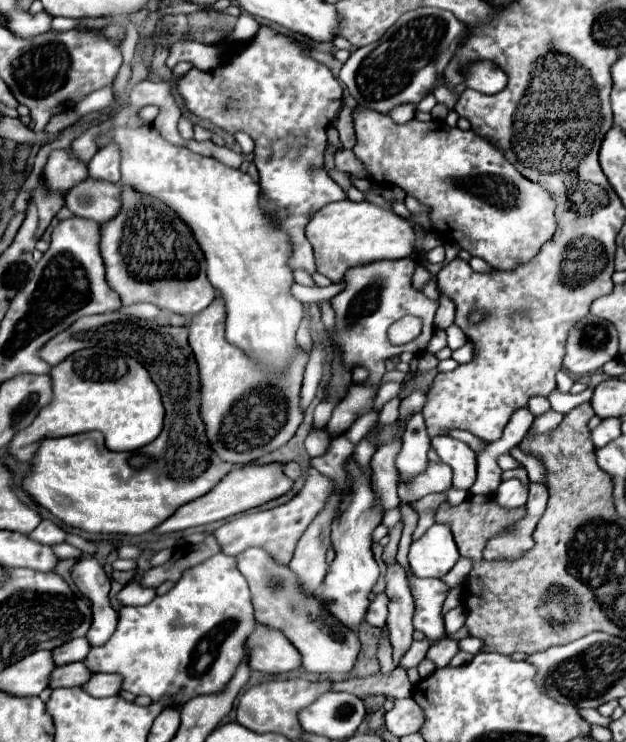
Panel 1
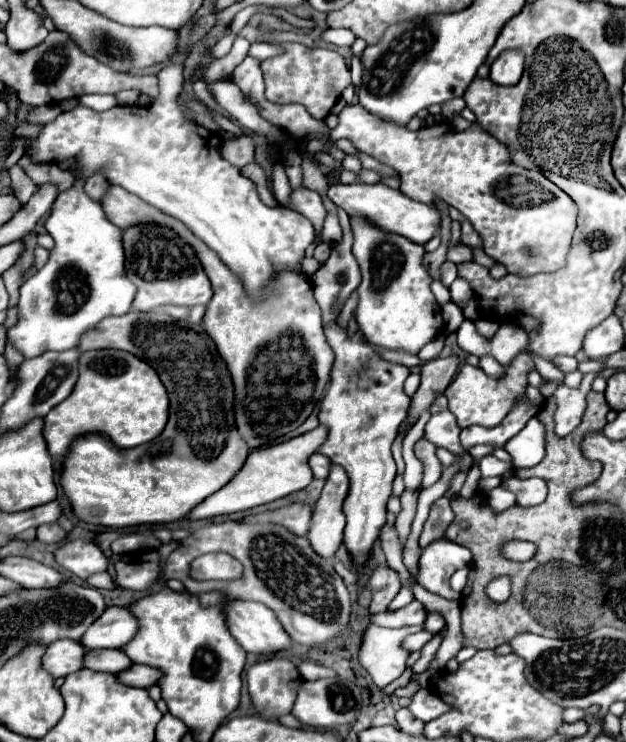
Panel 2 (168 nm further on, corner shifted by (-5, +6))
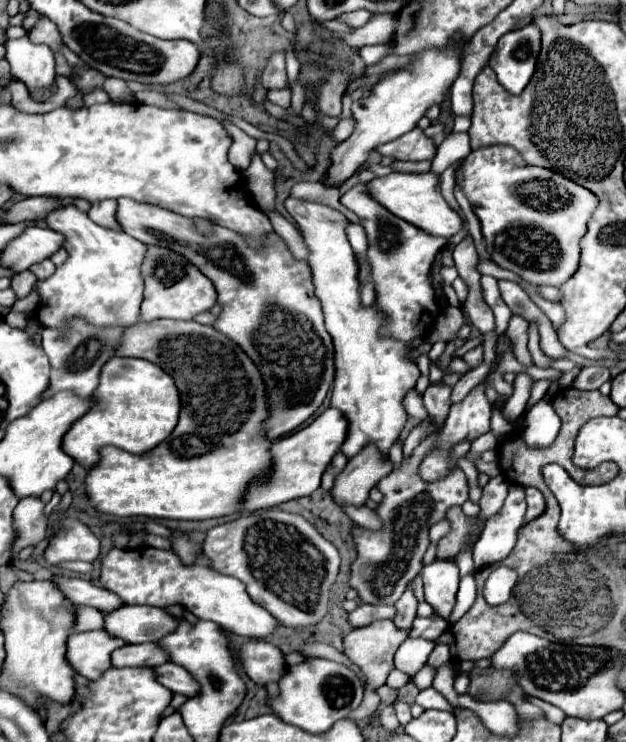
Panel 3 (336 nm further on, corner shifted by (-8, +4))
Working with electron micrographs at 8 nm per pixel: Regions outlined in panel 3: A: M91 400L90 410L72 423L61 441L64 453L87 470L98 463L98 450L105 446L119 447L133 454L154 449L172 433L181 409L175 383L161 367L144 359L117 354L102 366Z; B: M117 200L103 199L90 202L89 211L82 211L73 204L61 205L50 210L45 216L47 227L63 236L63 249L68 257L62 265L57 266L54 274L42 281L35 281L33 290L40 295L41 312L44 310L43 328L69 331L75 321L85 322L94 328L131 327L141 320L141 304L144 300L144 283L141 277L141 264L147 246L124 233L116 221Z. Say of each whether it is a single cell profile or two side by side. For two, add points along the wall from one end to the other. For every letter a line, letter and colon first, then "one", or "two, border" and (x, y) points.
A: one
B: two, border (87, 212), (98, 224), (120, 230)

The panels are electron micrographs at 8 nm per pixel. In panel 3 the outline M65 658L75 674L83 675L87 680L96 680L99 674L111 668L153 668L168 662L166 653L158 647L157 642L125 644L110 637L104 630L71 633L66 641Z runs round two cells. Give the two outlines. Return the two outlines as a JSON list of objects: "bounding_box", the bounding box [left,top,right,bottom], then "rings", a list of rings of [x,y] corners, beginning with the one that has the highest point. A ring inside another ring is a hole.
[{"bounding_box":[65,630,125,680],"rings":[[[104,630],[69,635],[65,658],[75,674],[87,680],[96,680],[99,674],[111,669],[110,655],[125,645],[122,640],[110,637]]]},{"bounding_box":[110,642,168,668],"rings":[[[157,642],[125,644],[110,655],[111,668],[153,668],[168,662]]]}]

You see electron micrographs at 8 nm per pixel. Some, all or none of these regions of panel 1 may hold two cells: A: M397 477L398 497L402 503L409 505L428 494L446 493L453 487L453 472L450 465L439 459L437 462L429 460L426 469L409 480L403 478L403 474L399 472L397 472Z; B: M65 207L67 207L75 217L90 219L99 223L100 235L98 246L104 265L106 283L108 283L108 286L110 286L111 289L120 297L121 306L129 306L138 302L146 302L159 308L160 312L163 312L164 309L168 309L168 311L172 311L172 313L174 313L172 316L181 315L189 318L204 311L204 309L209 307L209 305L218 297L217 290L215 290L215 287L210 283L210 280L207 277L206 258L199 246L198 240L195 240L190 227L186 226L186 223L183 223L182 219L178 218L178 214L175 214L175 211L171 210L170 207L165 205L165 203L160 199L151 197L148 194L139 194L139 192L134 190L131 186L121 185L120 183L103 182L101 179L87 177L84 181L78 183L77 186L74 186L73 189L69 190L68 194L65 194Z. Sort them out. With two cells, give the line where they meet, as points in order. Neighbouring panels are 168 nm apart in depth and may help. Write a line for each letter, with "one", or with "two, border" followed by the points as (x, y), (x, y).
A: one
B: two, border (122, 185), (120, 187), (119, 210), (111, 218), (99, 224)

